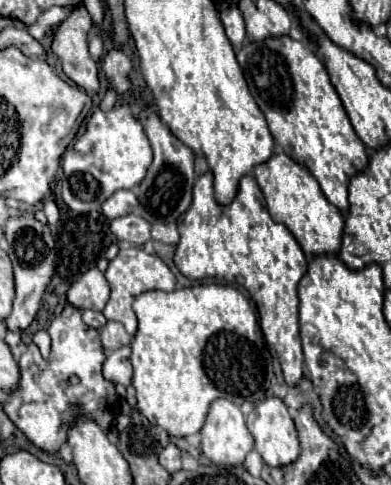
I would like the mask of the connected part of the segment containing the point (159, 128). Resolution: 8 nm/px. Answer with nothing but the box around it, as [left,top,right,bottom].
[139,107,195,223]

